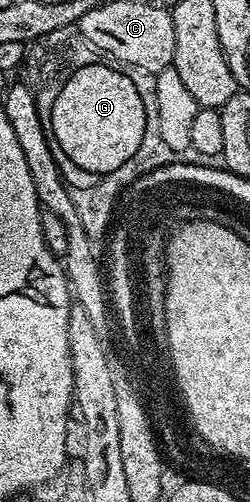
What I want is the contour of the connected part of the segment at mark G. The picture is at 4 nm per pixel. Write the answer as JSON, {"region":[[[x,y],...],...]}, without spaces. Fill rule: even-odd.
{"region":[[[103,61],[78,69],[62,86],[52,111],[50,135],[55,146],[60,147],[66,157],[70,157],[74,166],[83,165],[85,169],[92,171],[117,169],[116,163],[125,163],[125,157],[132,155],[132,150],[138,149],[146,128],[146,111],[143,109],[142,97],[134,87],[134,83],[130,77],[124,75],[123,70],[107,65],[112,66]]]}

